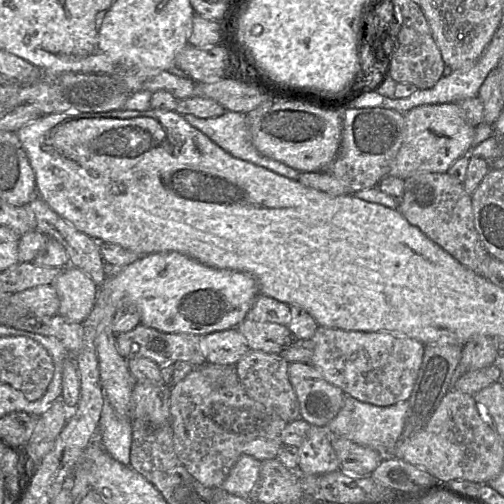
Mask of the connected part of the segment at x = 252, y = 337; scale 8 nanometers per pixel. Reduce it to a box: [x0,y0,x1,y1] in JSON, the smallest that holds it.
[237,319,295,355]

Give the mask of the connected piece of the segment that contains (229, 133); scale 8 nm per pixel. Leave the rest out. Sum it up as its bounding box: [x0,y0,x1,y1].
[182,111,300,180]

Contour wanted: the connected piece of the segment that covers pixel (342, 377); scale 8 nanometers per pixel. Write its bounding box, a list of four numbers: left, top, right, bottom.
[310,326,424,407]

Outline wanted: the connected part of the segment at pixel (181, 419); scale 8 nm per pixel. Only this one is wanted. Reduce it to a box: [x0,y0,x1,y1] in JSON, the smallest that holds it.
[170,367,288,489]

